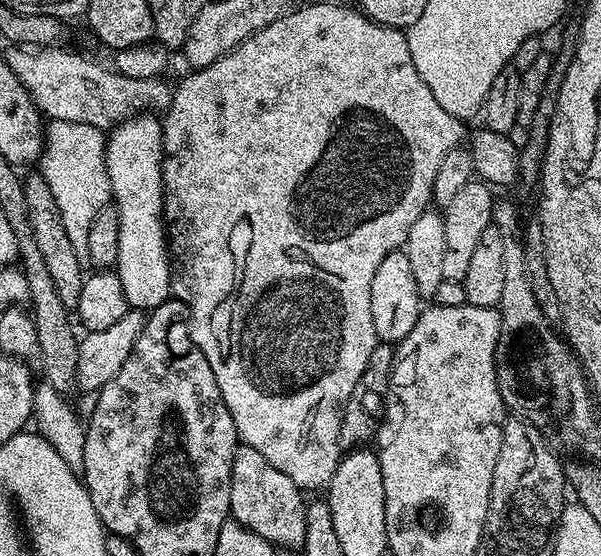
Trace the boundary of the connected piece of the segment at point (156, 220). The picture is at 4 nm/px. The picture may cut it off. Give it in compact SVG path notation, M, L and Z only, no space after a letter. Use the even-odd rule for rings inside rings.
M138 114L124 120L108 133L105 142L105 165L107 178L113 191L111 200L115 205L115 215L119 218L119 258L115 265L117 277L123 282L123 294L130 309L152 310L158 308L171 296L171 261L167 247L165 226L165 191L161 181L161 163L165 157L161 120L153 114Z

